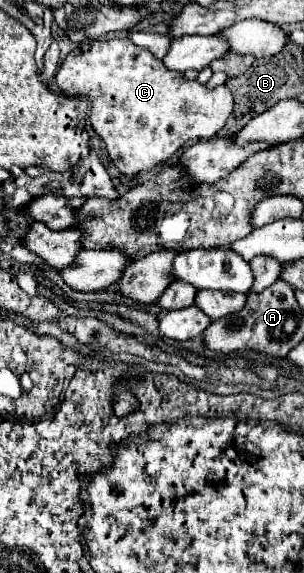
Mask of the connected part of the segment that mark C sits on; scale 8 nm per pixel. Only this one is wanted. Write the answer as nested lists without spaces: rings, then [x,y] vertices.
[[[118,37],[98,39],[86,51],[68,53],[54,81],[64,95],[86,95],[90,99],[90,123],[106,143],[112,163],[126,177],[152,171],[186,143],[216,137],[234,109],[234,99],[226,85],[206,89],[198,81],[188,81],[182,73],[166,71],[164,63],[148,49]]]

